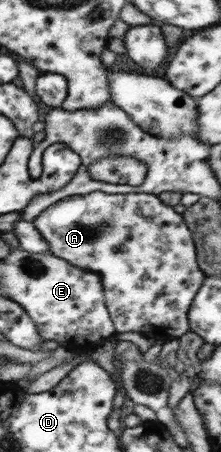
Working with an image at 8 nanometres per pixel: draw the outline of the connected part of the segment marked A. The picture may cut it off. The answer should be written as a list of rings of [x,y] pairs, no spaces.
[[[100,191],[76,195],[46,208],[33,224],[48,242],[48,253],[100,276],[105,305],[118,334],[138,332],[153,340],[172,340],[189,331],[187,314],[205,275],[199,268],[195,242],[183,216],[162,203],[157,195],[140,192],[106,194]]]

